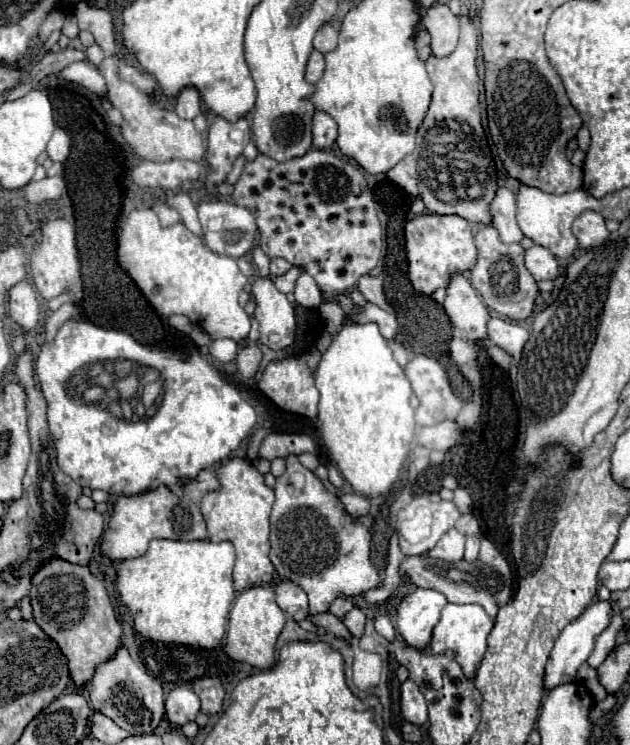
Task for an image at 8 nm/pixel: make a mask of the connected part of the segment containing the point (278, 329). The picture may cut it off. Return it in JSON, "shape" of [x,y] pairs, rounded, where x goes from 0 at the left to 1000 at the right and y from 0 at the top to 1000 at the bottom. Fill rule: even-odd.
{"shape":[[[405,370],[398,381],[398,397],[405,403],[402,427],[411,435],[414,459],[430,470],[449,470],[468,456],[468,419],[449,392],[433,381],[430,370]]]}

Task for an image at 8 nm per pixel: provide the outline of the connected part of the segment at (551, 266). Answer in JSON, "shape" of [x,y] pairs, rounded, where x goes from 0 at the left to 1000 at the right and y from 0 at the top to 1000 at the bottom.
{"shape":[[[852,328],[833,336],[833,357],[849,376],[881,376],[887,368],[881,344],[868,333]]]}

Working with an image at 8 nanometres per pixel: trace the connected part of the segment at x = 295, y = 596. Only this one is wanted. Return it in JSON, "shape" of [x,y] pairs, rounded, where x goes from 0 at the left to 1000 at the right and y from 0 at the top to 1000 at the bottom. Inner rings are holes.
{"shape":[[[452,779],[452,781],[440,784],[437,797],[440,797],[440,811],[443,811],[443,816],[449,821],[465,827],[468,832],[487,830],[487,824],[490,824],[487,821],[487,813],[490,813],[487,811],[487,800],[484,800],[484,795],[471,784]]]}

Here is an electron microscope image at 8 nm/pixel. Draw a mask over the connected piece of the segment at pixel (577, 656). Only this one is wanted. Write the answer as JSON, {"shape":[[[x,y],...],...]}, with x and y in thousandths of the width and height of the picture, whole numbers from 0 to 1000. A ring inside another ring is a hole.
{"shape":[[[948,805],[890,848],[890,854],[884,856],[881,870],[875,875],[875,883],[868,889],[868,897],[865,897],[865,923],[868,926],[875,926],[887,918],[910,915],[916,910],[919,894],[935,883],[941,864],[944,864],[944,856],[967,840],[970,827],[973,827],[973,808],[970,805]]]}

